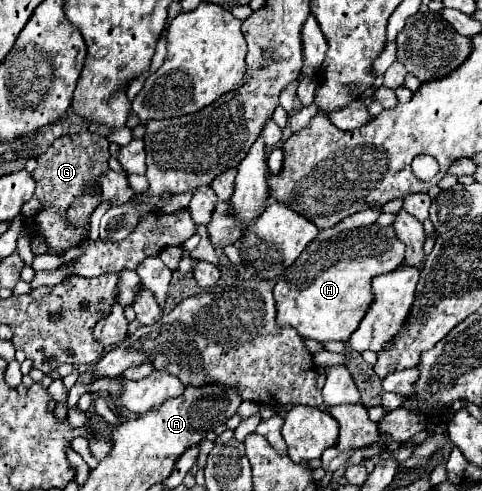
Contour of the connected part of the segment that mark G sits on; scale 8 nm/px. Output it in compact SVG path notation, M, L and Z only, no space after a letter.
M71 134L57 138L39 158L39 166L33 172L33 178L37 182L33 198L23 206L23 218L29 228L29 232L43 232L47 238L47 244L55 250L69 250L77 246L83 236L89 232L89 228L73 228L65 224L65 212L71 206L71 202L79 196L83 196L87 186L93 186L95 178L109 172L107 160L109 160L109 142L105 136L99 134Z

